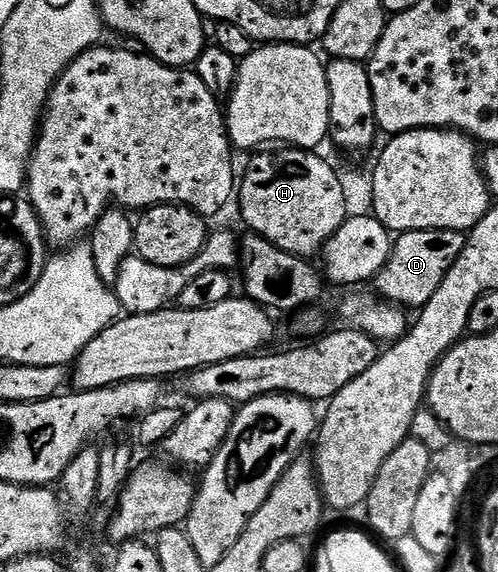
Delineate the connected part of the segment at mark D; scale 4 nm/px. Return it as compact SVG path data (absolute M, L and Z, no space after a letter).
M406 230L398 233L393 244L393 251L389 253L387 264L383 264L383 268L376 276L376 293L386 302L392 302L402 308L425 306L427 300L431 300L431 296L435 296L439 284L443 284L443 276L447 276L451 264L455 264L455 260L459 260L459 252L463 252L465 239L466 235L460 230Z

